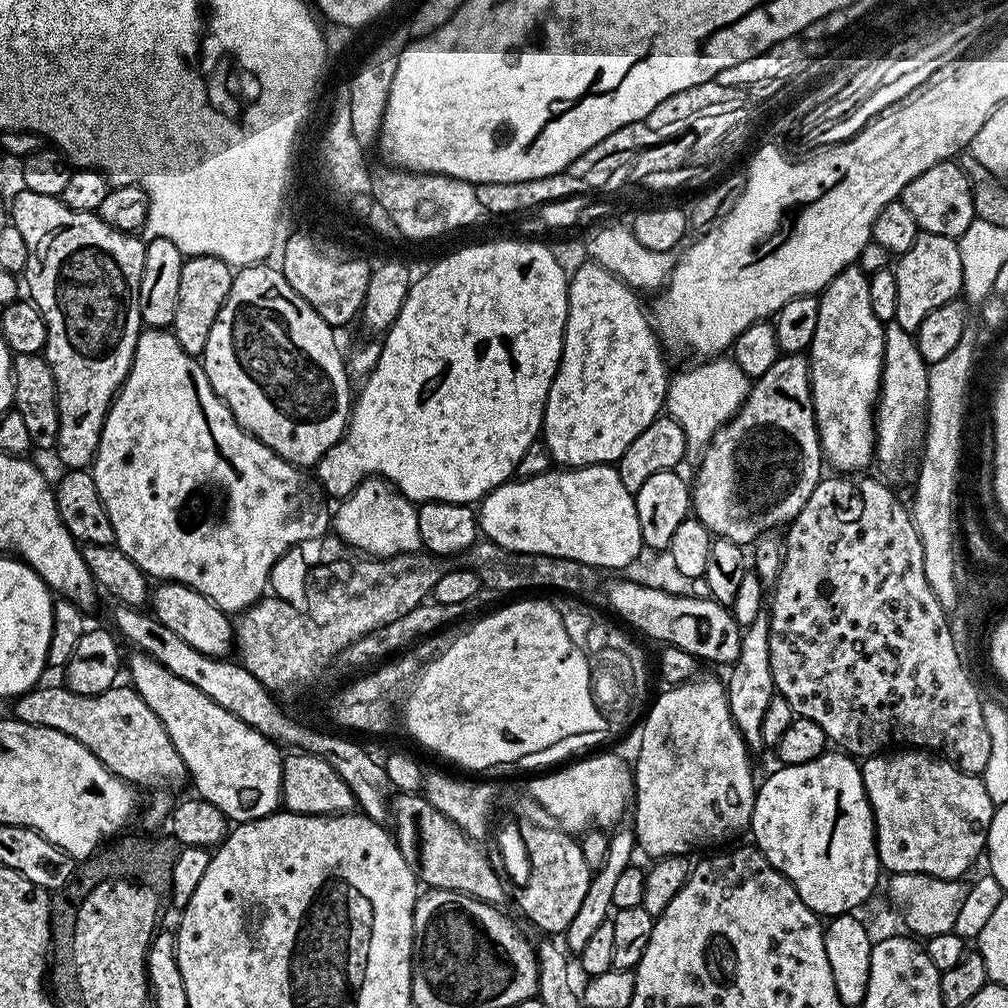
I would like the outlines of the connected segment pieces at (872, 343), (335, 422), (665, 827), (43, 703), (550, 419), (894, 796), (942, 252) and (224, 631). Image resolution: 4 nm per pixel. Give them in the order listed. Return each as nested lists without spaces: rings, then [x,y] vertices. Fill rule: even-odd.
[[[859,266],[844,268],[818,299],[818,324],[814,326],[814,338],[806,353],[808,373],[812,383],[812,405],[816,415],[816,429],[820,435],[820,451],[823,459],[833,464],[840,474],[856,474],[868,463],[873,463],[876,451],[876,422],[874,409],[880,394],[880,374],[884,369],[884,324],[874,318],[870,306],[868,276]]]
[[[268,262],[249,264],[247,268],[241,268],[233,275],[230,294],[226,298],[222,310],[218,310],[218,318],[214,318],[214,326],[210,329],[210,338],[206,342],[202,363],[204,373],[214,394],[218,394],[218,398],[222,398],[222,402],[226,402],[230,414],[234,414],[236,424],[242,426],[242,430],[246,430],[254,438],[258,438],[258,442],[270,446],[270,450],[274,450],[274,454],[286,458],[286,462],[295,464],[297,468],[308,470],[324,457],[326,450],[330,450],[338,441],[344,439],[344,429],[348,427],[348,417],[354,403],[354,392],[353,389],[352,392],[348,389],[350,373],[346,367],[345,353],[340,353],[340,348],[336,345],[337,333],[325,320],[318,318],[314,306],[310,306],[310,302],[306,302],[306,298],[298,298],[298,294],[294,294],[294,286],[290,286],[290,282],[286,282],[284,273],[280,271],[279,267],[272,265],[271,268],[270,265],[271,263]]]
[[[697,675],[688,680],[685,684],[674,684],[663,689],[665,692],[652,704],[652,709],[648,712],[648,717],[644,720],[644,725],[640,728],[640,749],[636,752],[636,764],[634,760],[634,812],[636,808],[636,843],[639,851],[645,852],[648,858],[659,858],[661,856],[688,856],[695,848],[708,848],[711,844],[724,846],[727,840],[732,840],[735,836],[740,836],[749,831],[752,823],[752,811],[756,801],[757,781],[752,781],[752,764],[748,761],[750,749],[745,744],[742,734],[738,730],[734,718],[730,714],[728,705],[728,689],[725,681],[716,676]]]
[[[37,686],[24,692],[22,695],[15,697],[11,715],[23,724],[30,726],[42,726],[50,730],[58,730],[86,746],[102,766],[106,766],[113,774],[119,776],[121,780],[133,785],[139,784],[176,784],[181,779],[187,777],[188,771],[178,754],[174,750],[174,742],[170,742],[170,734],[166,734],[166,726],[146,706],[146,702],[136,693],[135,688],[131,686],[113,686],[107,688],[102,694],[87,696],[86,694],[74,694],[68,687],[59,686],[60,688],[44,688]]]
[[[595,262],[588,263],[576,273],[573,271],[568,281],[564,345],[544,407],[542,442],[552,456],[553,465],[565,469],[619,462],[626,446],[661,415],[670,379],[670,371],[664,365],[665,349],[649,313],[636,297],[639,295],[610,270]]]
[[[888,750],[869,756],[860,764],[860,773],[876,824],[876,853],[885,873],[920,872],[946,880],[968,876],[972,863],[979,856],[981,859],[985,851],[985,829],[994,811],[990,794],[986,794],[986,786],[979,775],[963,772],[927,750]]]
[[[921,232],[914,246],[895,261],[894,271],[898,282],[898,310],[895,323],[901,324],[907,332],[915,333],[916,327],[930,314],[946,302],[957,299],[963,286],[962,263],[959,246],[951,236]]]
[[[157,583],[150,596],[150,608],[157,620],[170,626],[170,630],[174,630],[174,634],[178,634],[178,638],[182,638],[182,642],[194,646],[194,650],[207,656],[221,658],[227,657],[233,651],[234,624],[229,613],[222,611],[210,598],[198,594],[198,590],[185,584]]]

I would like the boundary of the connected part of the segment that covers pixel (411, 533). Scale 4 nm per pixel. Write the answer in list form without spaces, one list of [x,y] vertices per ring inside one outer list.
[[[365,476],[360,485],[335,505],[330,524],[335,535],[357,553],[387,558],[407,552],[419,552],[422,545],[418,534],[418,508],[381,476]]]

